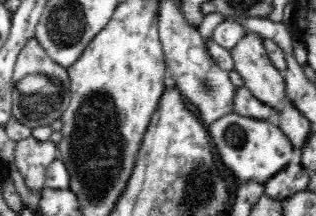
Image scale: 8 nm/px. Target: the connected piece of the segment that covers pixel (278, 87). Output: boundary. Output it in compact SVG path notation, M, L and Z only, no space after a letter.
M246 30L230 50L234 70L245 80L245 87L257 100L275 108L278 101L287 95L285 78L270 60L263 41L261 34Z

